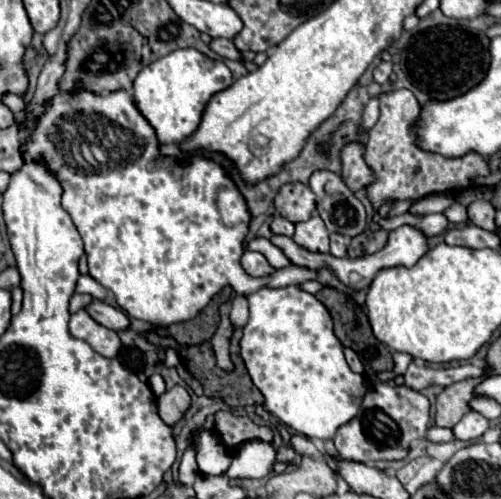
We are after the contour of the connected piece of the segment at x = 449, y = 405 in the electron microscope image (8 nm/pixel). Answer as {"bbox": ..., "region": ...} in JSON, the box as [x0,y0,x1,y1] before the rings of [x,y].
{"bbox":[436,379,474,427],"region":[[[474,379],[448,385],[436,399],[436,425],[454,427],[468,413],[468,401],[474,397],[474,387]]]}

